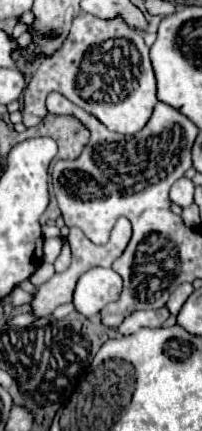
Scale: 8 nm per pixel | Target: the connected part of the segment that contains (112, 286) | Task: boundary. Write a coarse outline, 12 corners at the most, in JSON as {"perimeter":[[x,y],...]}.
{"perimeter":[[89,269],[77,283],[73,305],[91,317],[117,301],[121,275]]}

